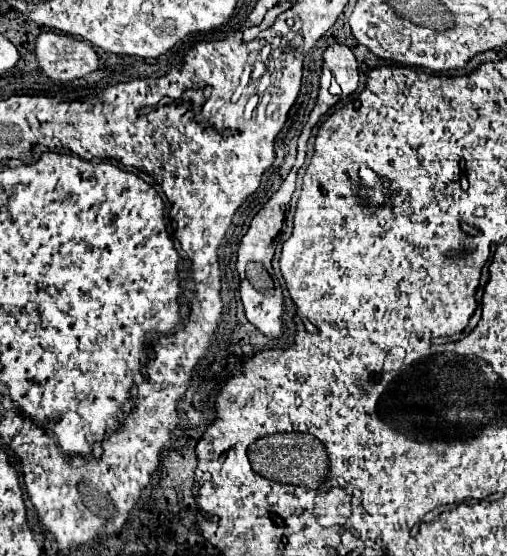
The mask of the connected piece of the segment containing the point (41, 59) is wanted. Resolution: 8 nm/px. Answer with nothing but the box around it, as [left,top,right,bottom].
[36,31,98,81]

